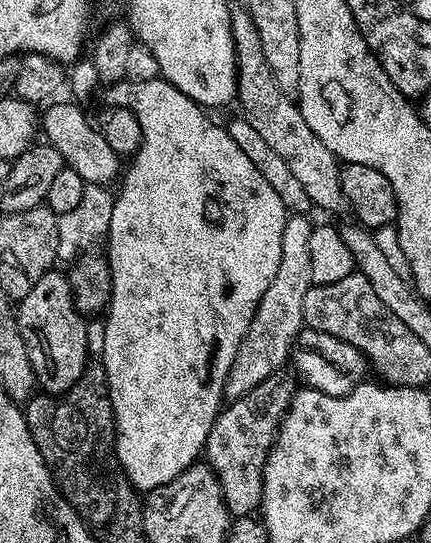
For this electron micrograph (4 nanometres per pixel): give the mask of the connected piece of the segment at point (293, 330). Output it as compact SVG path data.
M294 212L287 217L284 224L284 237L280 239L280 268L276 268L276 277L273 278L272 284L268 284L268 292L264 292L264 296L260 300L252 324L240 344L240 352L236 352L236 360L232 364L230 379L226 381L224 391L227 399L233 400L252 392L252 388L256 388L256 384L268 380L268 376L279 373L285 367L282 365L285 362L287 365L291 361L294 342L304 328L304 296L307 295L308 288L314 285L308 240L312 237L315 223L309 222L306 217L307 215L302 212Z

